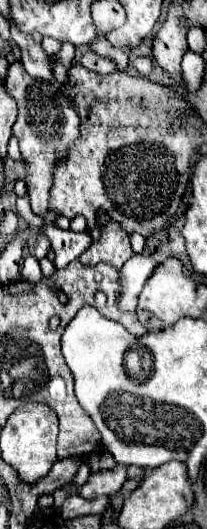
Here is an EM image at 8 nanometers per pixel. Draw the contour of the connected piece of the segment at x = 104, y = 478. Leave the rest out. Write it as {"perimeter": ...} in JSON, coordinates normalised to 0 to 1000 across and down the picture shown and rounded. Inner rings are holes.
{"perimeter":[[[565,881],[546,888],[498,888],[488,896],[440,896],[430,907],[382,926],[382,938],[449,945],[478,938],[536,938],[556,934],[604,911],[604,885]]]}

